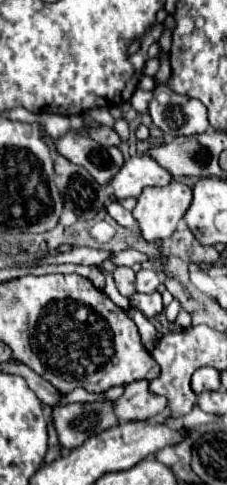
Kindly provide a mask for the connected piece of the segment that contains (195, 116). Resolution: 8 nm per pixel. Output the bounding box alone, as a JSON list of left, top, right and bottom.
[148,55,210,137]

